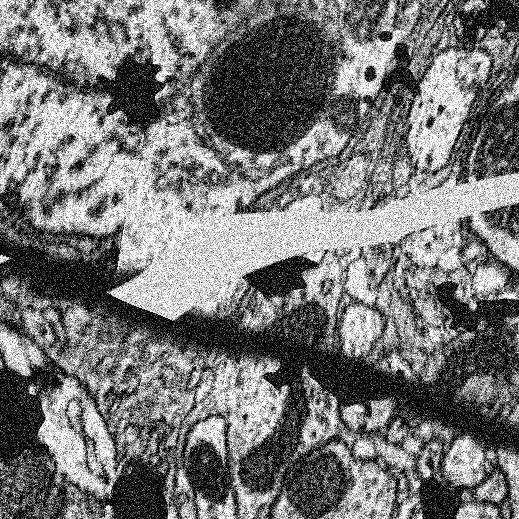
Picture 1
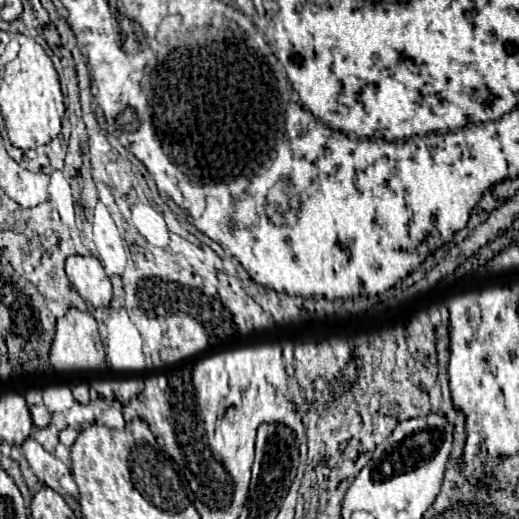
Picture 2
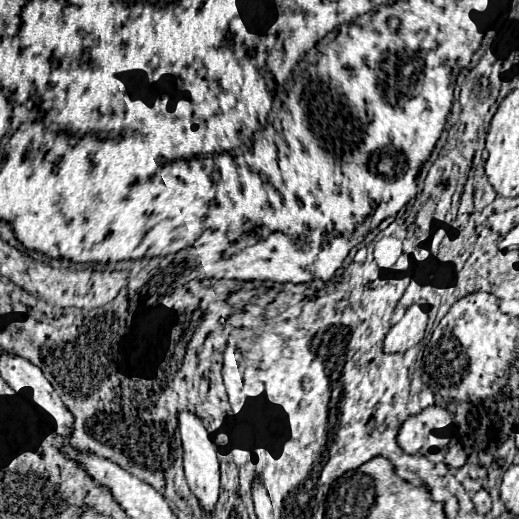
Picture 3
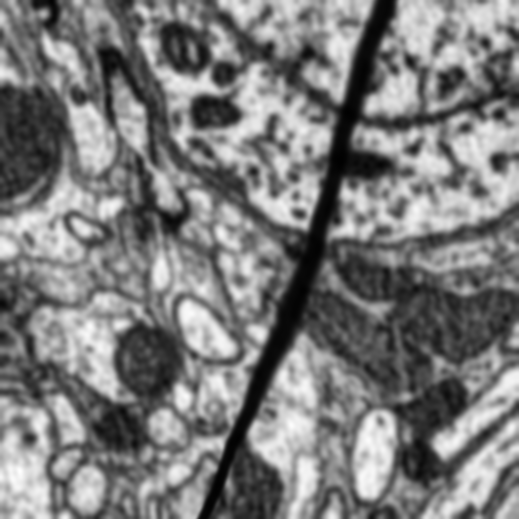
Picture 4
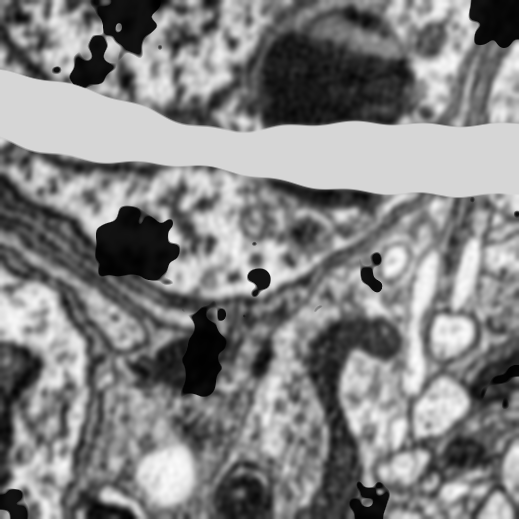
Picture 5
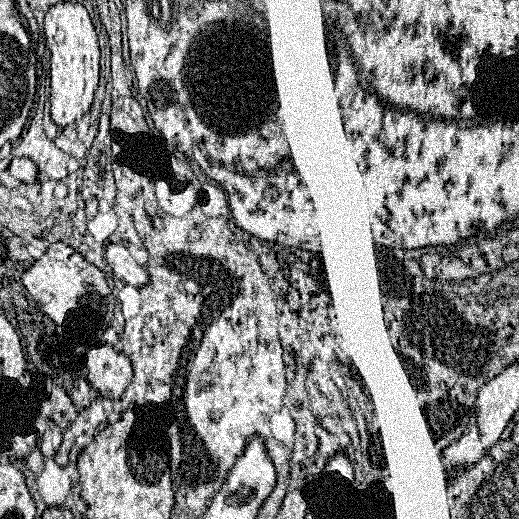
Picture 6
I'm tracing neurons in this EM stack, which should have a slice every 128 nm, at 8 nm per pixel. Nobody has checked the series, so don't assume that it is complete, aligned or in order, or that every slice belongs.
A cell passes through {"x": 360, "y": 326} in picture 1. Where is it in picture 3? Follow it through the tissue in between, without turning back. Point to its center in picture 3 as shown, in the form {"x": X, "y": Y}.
{"x": 412, "y": 326}

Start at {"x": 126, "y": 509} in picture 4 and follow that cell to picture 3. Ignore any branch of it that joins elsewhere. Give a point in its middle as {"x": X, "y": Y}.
{"x": 481, "y": 500}

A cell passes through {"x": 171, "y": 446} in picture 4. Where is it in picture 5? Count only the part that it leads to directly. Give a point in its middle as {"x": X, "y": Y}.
{"x": 407, "y": 466}

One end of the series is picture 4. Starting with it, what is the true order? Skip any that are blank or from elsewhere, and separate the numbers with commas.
4, 3, 6, 1, 2, 5

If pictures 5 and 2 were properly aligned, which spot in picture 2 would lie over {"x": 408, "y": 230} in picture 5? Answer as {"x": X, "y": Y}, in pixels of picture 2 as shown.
{"x": 128, "y": 179}

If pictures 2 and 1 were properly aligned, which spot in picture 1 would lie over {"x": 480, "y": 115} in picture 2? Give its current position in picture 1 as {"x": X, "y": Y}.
{"x": 9, "y": 39}

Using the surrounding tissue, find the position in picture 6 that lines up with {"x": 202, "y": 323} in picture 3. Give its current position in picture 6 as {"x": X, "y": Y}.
{"x": 302, "y": 327}

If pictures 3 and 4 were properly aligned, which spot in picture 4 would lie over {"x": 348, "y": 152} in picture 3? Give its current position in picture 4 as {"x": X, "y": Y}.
{"x": 237, "y": 101}

